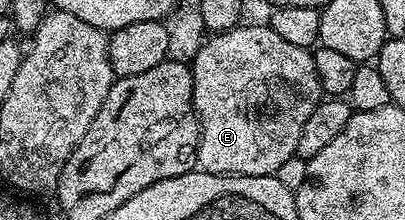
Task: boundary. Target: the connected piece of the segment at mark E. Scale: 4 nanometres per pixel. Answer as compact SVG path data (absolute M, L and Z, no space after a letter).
M239 25L230 31L211 34L192 60L192 72L194 75L194 112L198 115L199 130L196 163L201 170L213 175L274 175L284 161L288 161L289 158L296 155L300 129L304 129L304 121L308 121L308 117L312 117L312 113L324 99L313 54L305 47L291 45L288 41L282 40L268 25L262 25L262 27Z

